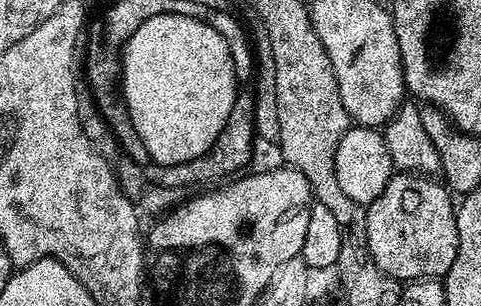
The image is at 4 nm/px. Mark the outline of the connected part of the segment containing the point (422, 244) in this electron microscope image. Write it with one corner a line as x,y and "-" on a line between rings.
395,172
390,178
388,187
384,187
381,195
366,210
368,251
376,267
380,267
380,271
384,271
399,283
445,278
452,263
456,263
456,251
458,250
456,205
455,202
450,202
451,194
447,186
435,181
426,175

